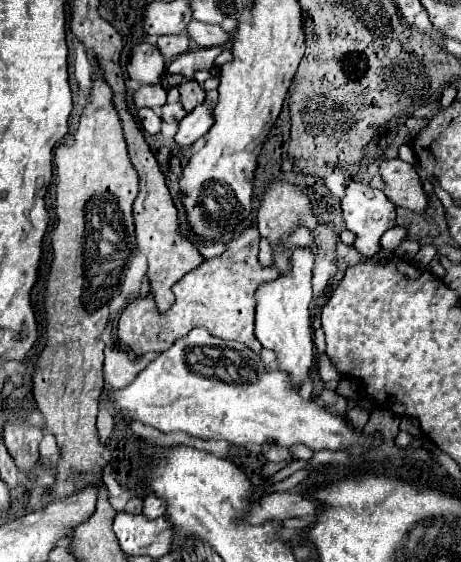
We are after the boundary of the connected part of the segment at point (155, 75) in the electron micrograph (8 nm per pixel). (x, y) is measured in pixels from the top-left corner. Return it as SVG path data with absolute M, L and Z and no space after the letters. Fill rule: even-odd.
M151 43L135 45L127 63L127 73L133 81L139 81L141 85L161 83L165 73L165 63L159 49Z

